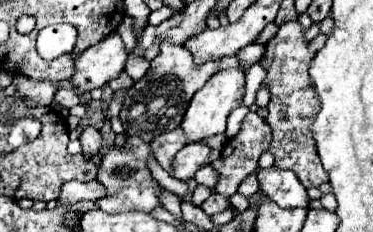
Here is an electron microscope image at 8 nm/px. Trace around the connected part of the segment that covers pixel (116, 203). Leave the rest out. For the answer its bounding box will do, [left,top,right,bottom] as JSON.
[97,137,163,213]

